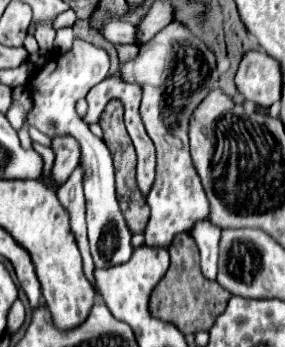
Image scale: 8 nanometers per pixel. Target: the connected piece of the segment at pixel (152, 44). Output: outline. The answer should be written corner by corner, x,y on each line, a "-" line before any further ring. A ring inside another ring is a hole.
172,22
166,28
162,28
148,44
140,46
140,54
122,64
120,76
124,82
134,82
142,86
142,106
140,114
144,120
144,126
154,142
158,164
156,164
156,180
148,194
148,204
150,204
150,220
146,226
146,246
156,246
156,248
170,248
174,236
182,232
192,232
194,224
200,220
206,220
210,214
210,204
204,194
204,188
200,184
200,178
192,166
190,150
188,150
188,120
194,112
194,108
204,100
208,90
214,88
214,82
218,80
218,70
216,70
216,58
214,54
180,22

